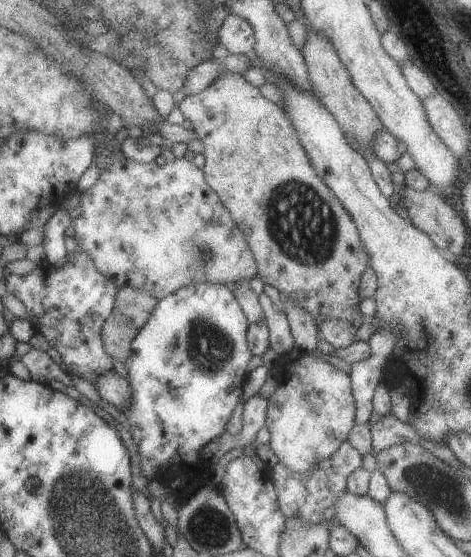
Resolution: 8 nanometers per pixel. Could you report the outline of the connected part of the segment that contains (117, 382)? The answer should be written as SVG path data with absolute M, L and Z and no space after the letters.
M108 369L104 373L99 373L96 389L104 400L121 410L130 405L130 399L132 399L130 380L127 377L122 377L115 369Z

